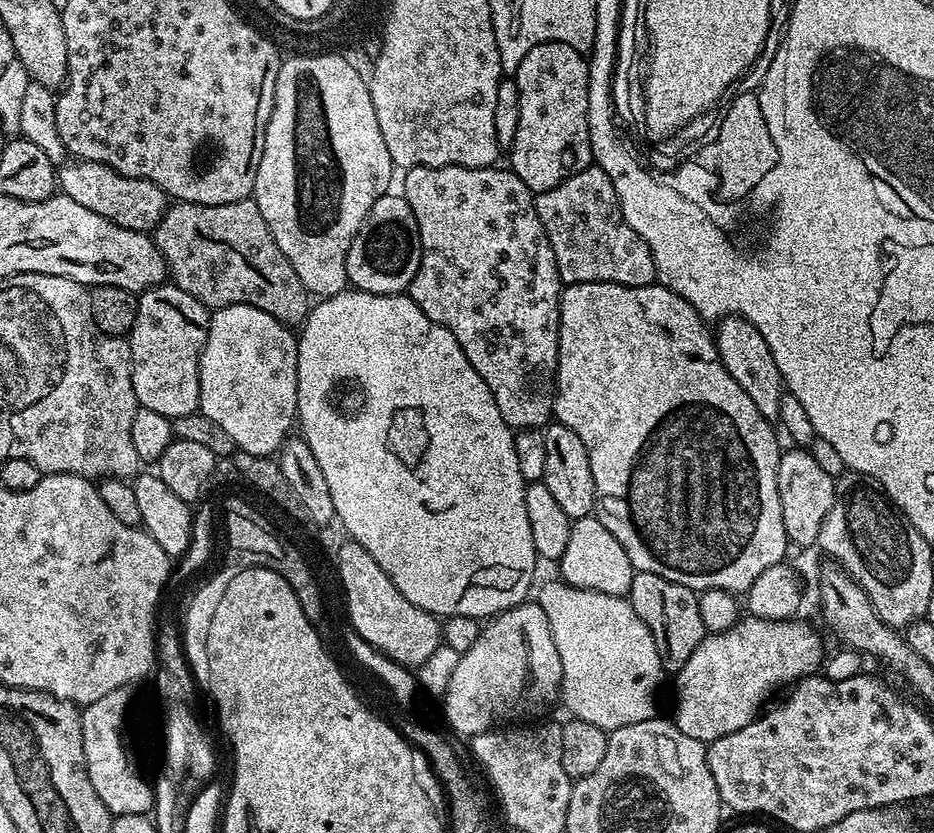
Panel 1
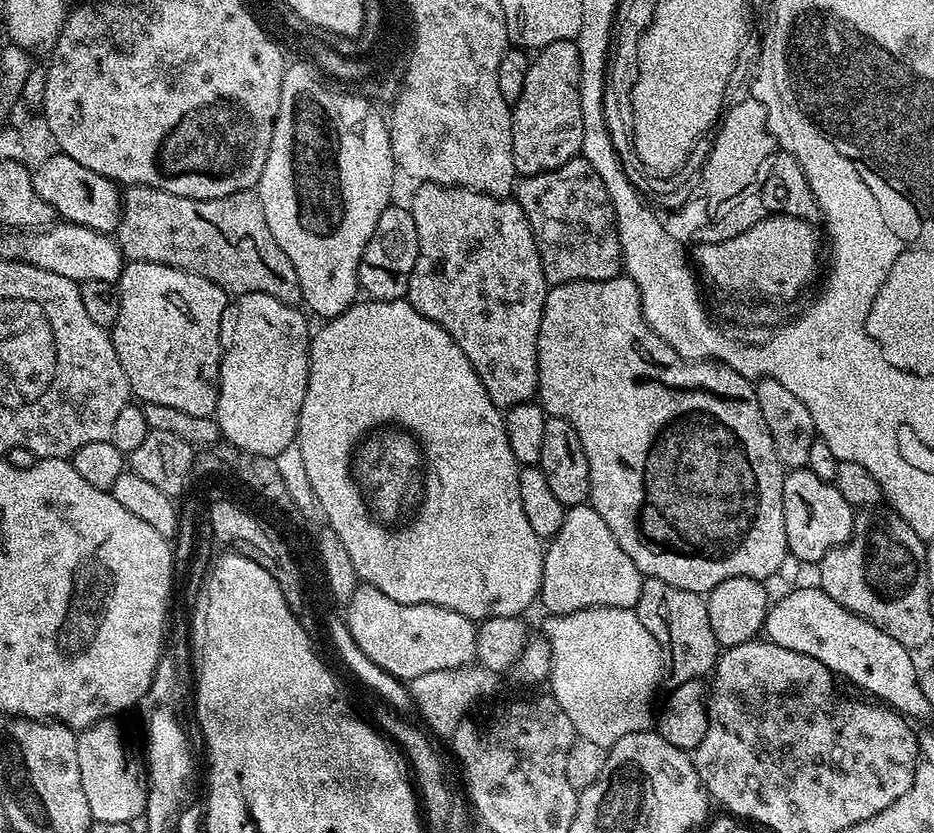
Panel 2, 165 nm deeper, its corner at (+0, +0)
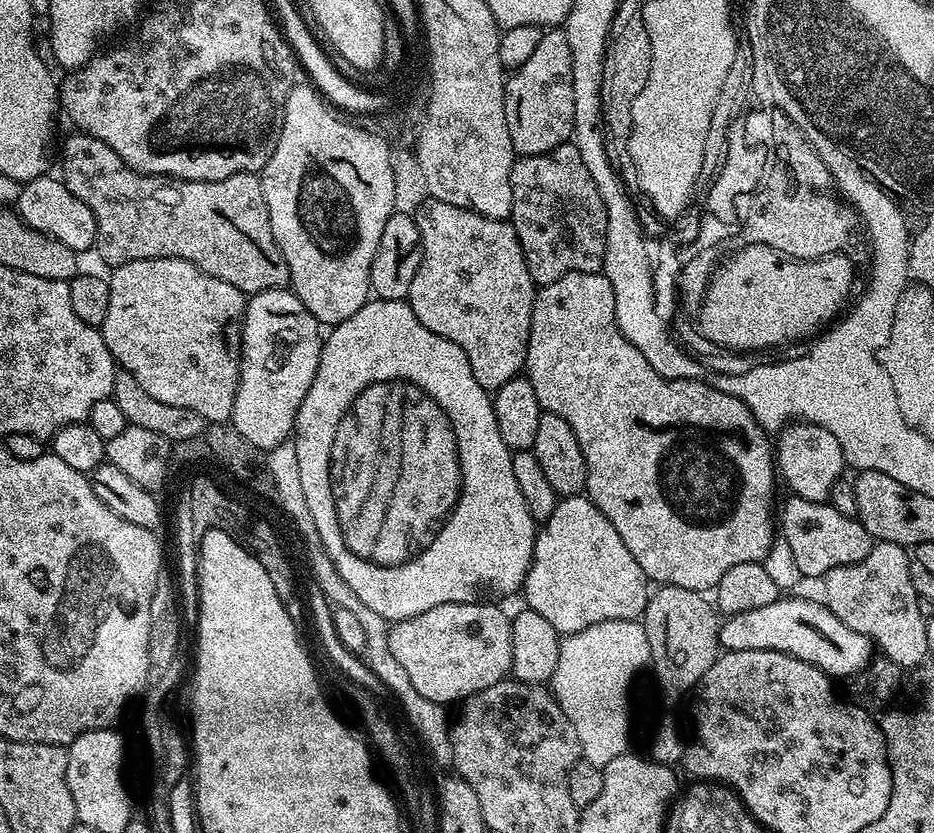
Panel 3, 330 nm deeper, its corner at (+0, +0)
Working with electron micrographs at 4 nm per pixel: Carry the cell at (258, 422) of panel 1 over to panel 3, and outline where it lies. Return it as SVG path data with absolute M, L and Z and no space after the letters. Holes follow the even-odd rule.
M266 290L247 297L244 305L244 318L240 329L240 381L236 387L236 397L232 407L230 423L254 446L262 450L271 450L293 435L296 426L296 415L310 390L320 365L322 347L321 325L306 310L296 293L282 290Z

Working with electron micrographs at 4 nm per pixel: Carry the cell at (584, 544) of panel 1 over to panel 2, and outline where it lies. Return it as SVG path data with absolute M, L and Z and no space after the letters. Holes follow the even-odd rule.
M577 506L565 511L562 530L547 545L539 599L552 614L577 612L579 608L635 609L641 581L640 569L618 546L610 526L590 506Z

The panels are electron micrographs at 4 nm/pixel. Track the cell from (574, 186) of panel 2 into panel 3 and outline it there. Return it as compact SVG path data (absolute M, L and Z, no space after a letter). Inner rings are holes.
M559 144L546 154L513 159L510 190L510 222L518 234L530 278L537 286L558 282L558 278L571 272L603 269L606 206L594 178L590 178L590 170L586 170L586 162L582 162L577 144Z

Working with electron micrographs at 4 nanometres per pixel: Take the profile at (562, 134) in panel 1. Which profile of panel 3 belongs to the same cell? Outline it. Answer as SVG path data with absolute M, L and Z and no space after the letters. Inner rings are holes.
M548 30L543 33L534 54L507 77L504 90L506 122L512 139L512 151L517 157L537 156L554 150L559 144L569 143L576 130L574 114L574 70L567 31Z

